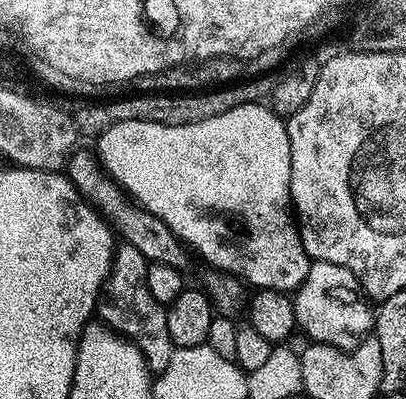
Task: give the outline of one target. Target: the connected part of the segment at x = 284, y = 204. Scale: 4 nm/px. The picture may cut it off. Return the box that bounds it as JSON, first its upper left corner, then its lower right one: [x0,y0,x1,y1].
[96,104,312,292]

